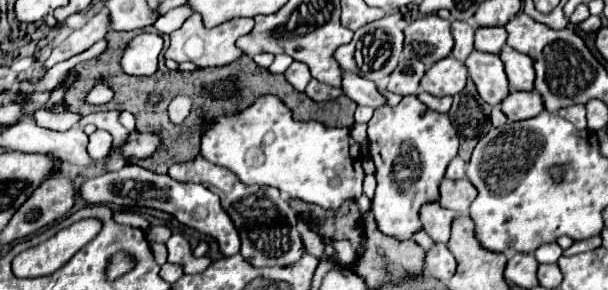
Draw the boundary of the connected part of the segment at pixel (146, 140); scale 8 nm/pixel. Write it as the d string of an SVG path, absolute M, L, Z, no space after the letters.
M132 130L128 134L128 140L120 146L120 154L124 162L130 162L132 158L136 160L146 160L150 158L158 148L162 146L162 140L154 132L136 132Z

